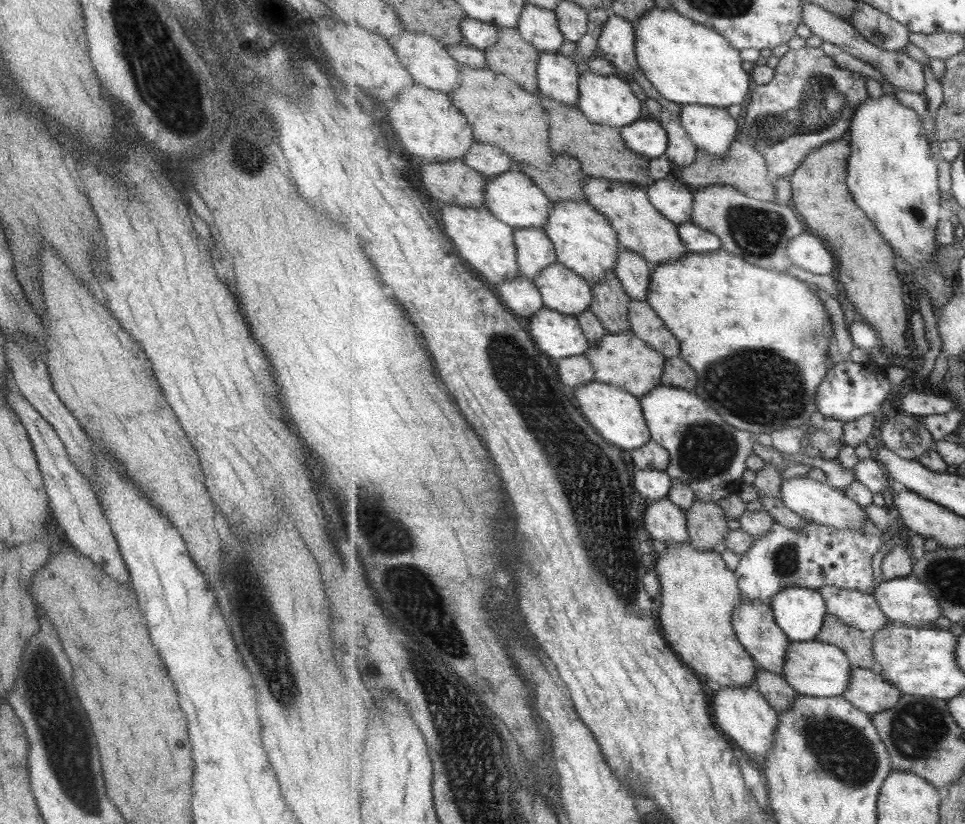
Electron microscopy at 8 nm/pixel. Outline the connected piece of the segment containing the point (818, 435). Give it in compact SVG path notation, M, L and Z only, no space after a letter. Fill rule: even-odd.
M826 419L821 428L813 429L808 433L810 445L821 453L821 459L836 461L844 446L841 438L845 434L845 423L837 419Z

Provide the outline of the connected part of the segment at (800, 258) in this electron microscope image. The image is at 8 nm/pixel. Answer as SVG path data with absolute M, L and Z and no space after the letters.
M805 232L803 236L795 236L788 250L795 267L813 274L835 274L835 258L825 248L821 237Z

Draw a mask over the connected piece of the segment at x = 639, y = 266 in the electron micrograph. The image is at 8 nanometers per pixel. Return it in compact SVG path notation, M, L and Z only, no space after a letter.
M622 247L618 256L617 268L614 272L622 280L622 285L631 299L647 301L653 269L648 260L631 252L627 247Z

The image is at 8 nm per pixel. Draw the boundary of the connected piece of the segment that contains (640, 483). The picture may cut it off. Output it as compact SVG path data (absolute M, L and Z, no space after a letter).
M634 468L635 488L644 503L669 496L673 480L667 473L654 468Z

